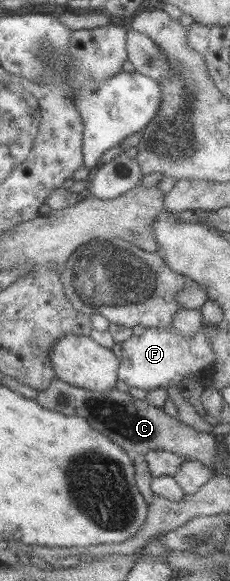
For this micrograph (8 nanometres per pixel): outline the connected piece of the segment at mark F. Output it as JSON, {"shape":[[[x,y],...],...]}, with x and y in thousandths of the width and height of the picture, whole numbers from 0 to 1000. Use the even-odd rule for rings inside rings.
{"shape":[[[870,559],[843,577],[783,577],[757,565],[643,563],[600,577],[526,589],[496,589],[474,601],[513,620],[509,652],[557,666],[596,666],[626,673],[774,663],[800,647],[852,644],[870,635],[926,628],[926,604],[913,597],[896,561]]]}

